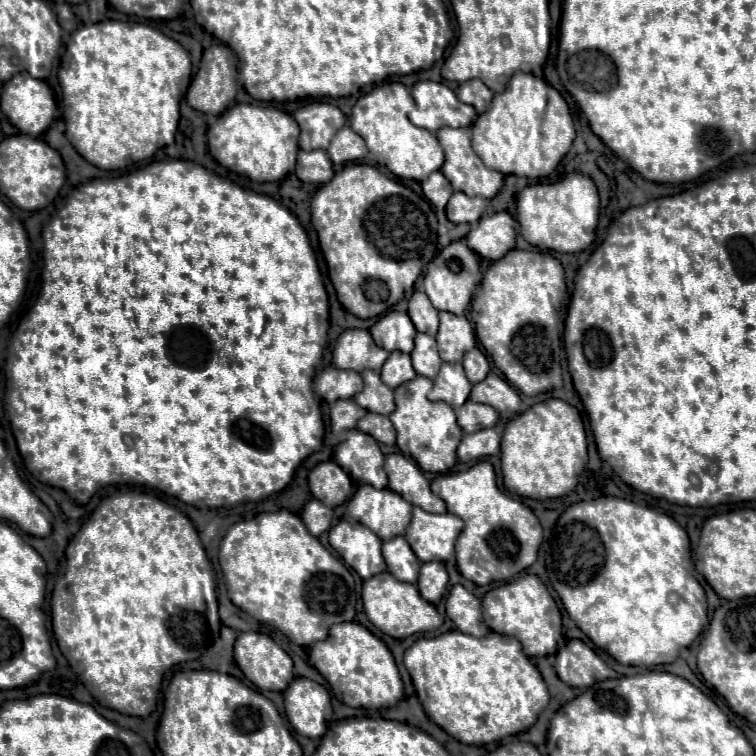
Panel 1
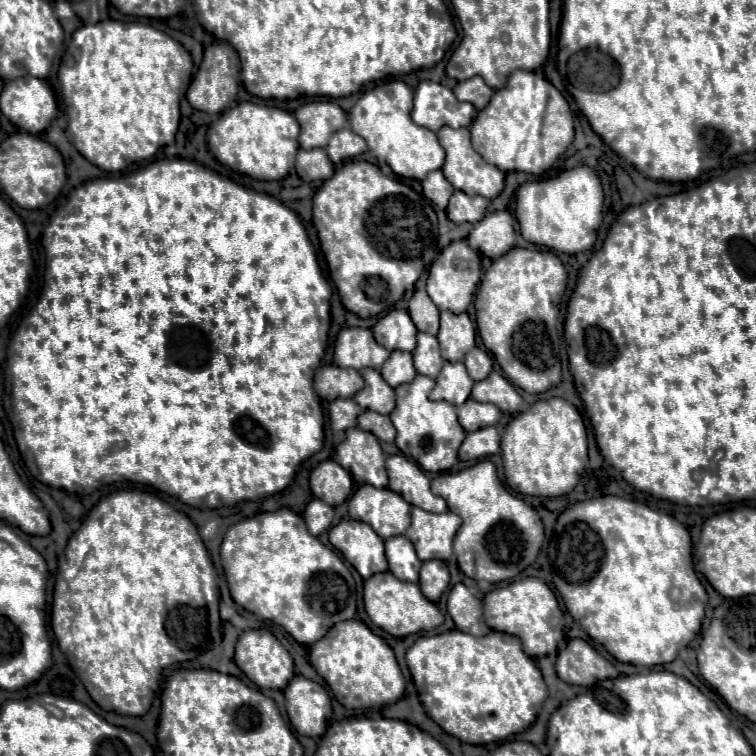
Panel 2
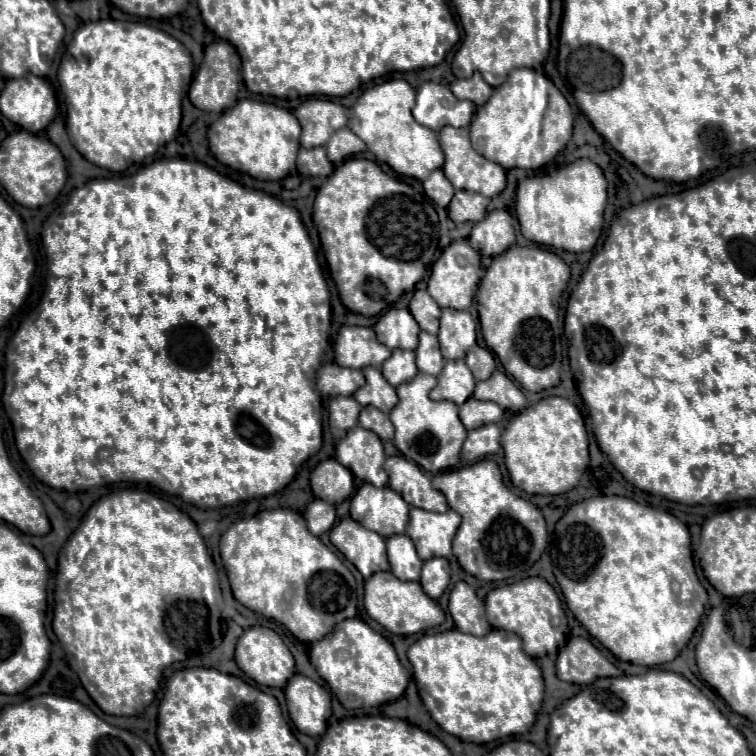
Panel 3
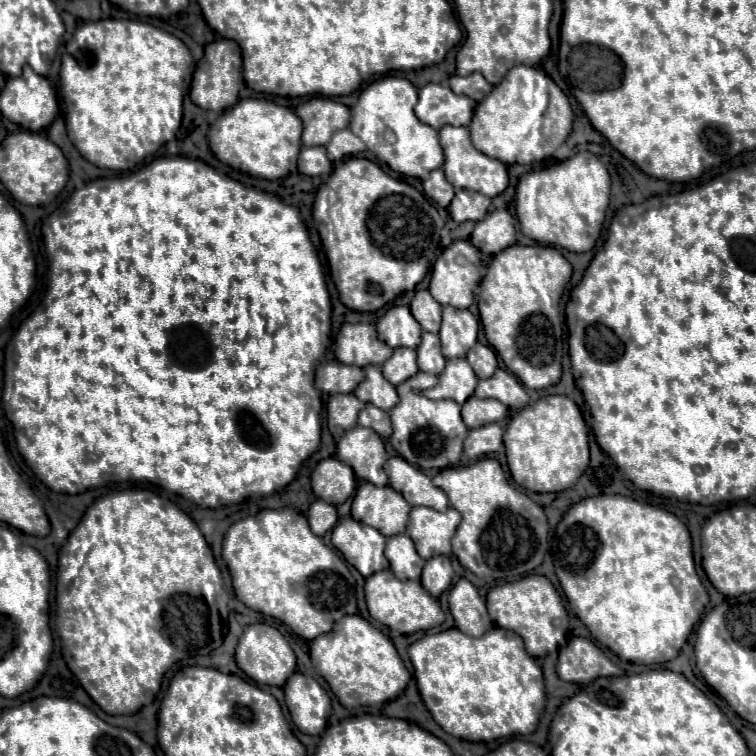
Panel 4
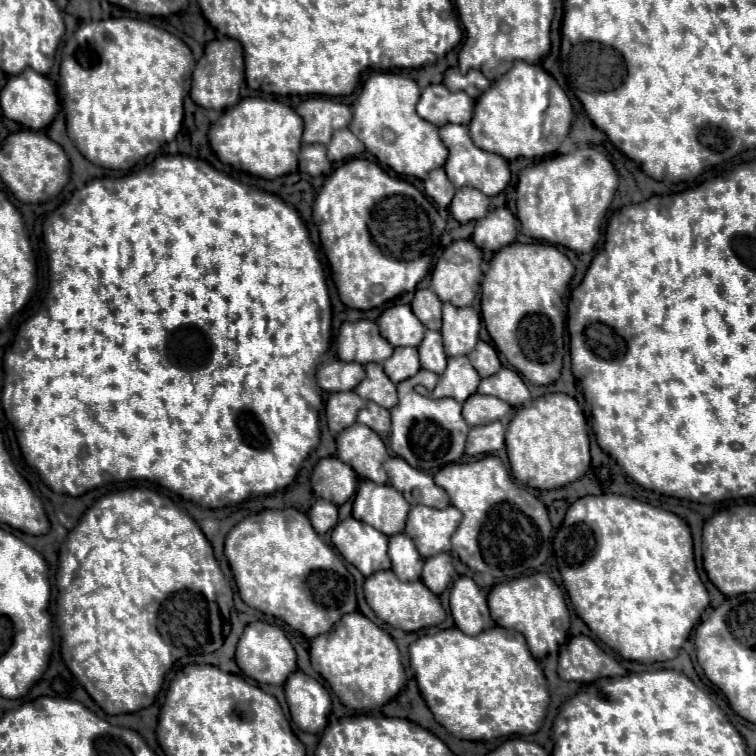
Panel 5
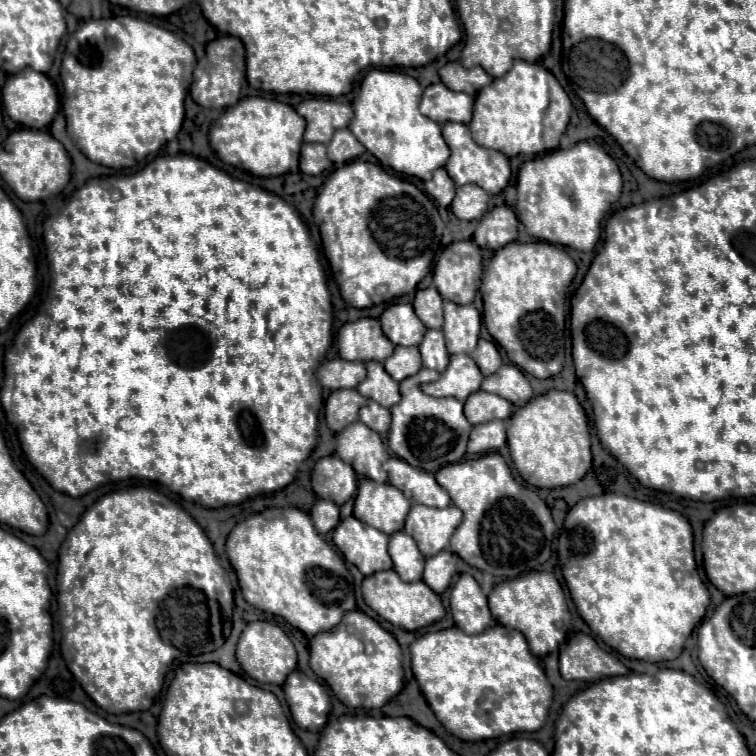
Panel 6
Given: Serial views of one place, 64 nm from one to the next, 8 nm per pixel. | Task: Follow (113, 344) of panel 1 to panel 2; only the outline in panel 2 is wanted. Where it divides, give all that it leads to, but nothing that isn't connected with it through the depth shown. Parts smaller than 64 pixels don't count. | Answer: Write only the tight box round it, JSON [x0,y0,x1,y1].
[3,158,331,510]

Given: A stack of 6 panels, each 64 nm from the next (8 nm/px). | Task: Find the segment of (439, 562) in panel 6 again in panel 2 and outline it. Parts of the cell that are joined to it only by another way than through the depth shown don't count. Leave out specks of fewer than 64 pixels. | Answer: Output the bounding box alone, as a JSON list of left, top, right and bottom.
[420,560,450,602]

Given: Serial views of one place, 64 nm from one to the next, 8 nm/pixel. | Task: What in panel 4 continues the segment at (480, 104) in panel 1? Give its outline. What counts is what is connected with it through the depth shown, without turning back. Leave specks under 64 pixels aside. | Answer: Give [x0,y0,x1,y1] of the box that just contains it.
[448,72,492,102]

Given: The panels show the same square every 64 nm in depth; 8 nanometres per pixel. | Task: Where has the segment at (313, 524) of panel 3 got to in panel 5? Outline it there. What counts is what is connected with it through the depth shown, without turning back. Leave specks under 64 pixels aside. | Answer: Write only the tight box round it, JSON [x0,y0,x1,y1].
[308,500,338,536]

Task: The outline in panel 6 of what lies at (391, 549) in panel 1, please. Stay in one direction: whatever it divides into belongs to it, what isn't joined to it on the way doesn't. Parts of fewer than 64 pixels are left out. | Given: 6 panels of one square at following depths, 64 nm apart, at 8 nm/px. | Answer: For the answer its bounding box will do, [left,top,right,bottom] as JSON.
[388,532,426,582]

